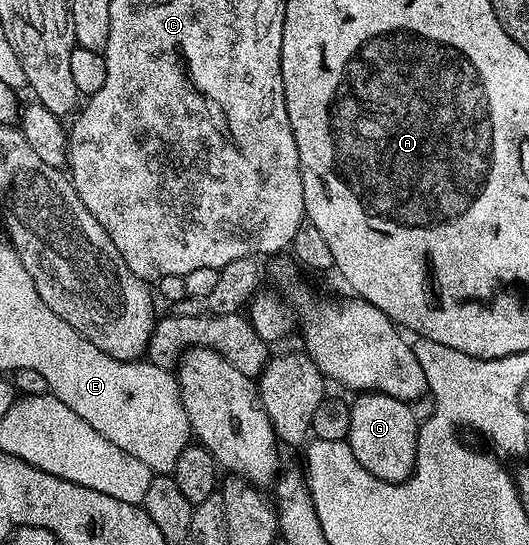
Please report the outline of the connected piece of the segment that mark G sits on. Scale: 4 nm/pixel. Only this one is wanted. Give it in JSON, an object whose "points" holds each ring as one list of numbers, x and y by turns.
{"points":[[364,393,359,396,357,403,351,404,349,433,346,446,352,450,352,456,366,469,369,475,382,483,403,483,412,473,412,466,416,460,416,433,418,418,409,404,398,401,389,395]]}

